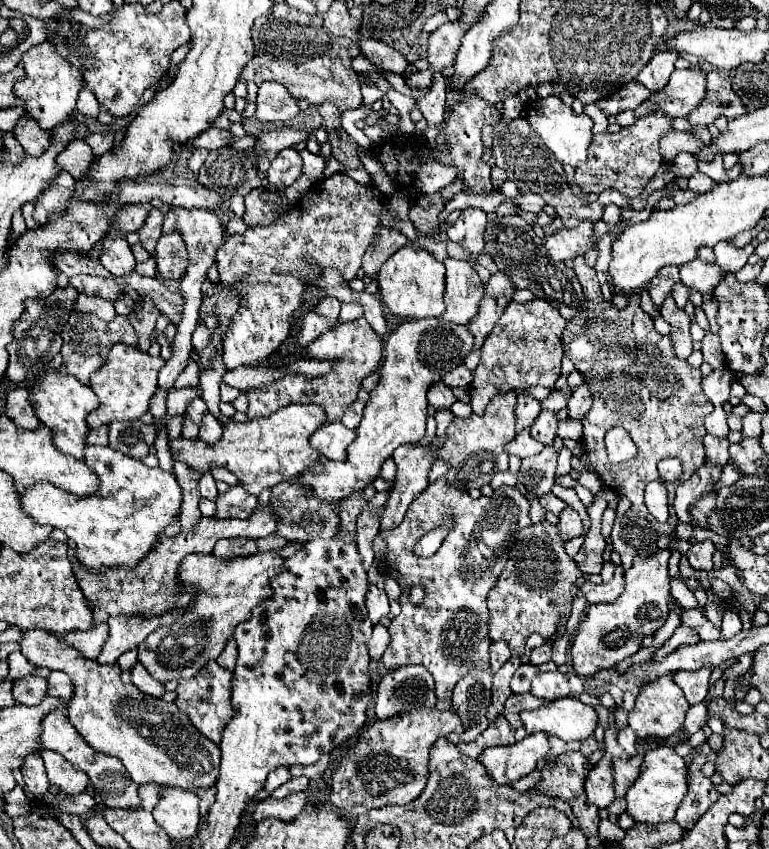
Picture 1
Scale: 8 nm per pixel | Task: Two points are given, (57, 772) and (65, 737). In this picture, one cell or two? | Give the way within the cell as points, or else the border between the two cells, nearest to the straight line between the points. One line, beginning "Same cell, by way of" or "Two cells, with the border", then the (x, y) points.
Two cells, with the border (41, 750), (54, 750), (62, 754), (76, 769), (88, 775), (89, 779)

